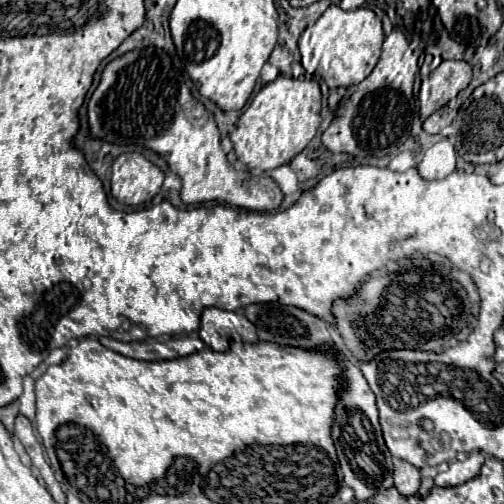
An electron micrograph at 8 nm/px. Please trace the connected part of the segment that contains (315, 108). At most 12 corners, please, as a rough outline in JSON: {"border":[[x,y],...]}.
{"border":[[310,75],[278,76],[230,132],[238,160],[288,164],[322,122]]}

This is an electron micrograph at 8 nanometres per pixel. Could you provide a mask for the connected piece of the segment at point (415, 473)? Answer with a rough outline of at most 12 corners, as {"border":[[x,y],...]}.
{"border":[[394,462],[396,490],[412,496],[420,488],[420,470]]}

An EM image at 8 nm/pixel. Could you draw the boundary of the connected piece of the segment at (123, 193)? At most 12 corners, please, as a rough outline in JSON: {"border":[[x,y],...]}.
{"border":[[138,152],[112,164],[112,196],[150,202],[164,172]]}

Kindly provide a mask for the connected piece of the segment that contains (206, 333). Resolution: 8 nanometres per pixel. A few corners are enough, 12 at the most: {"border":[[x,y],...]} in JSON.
{"border":[[206,308],[200,340],[226,352],[239,334],[258,342],[256,327],[236,312]]}

